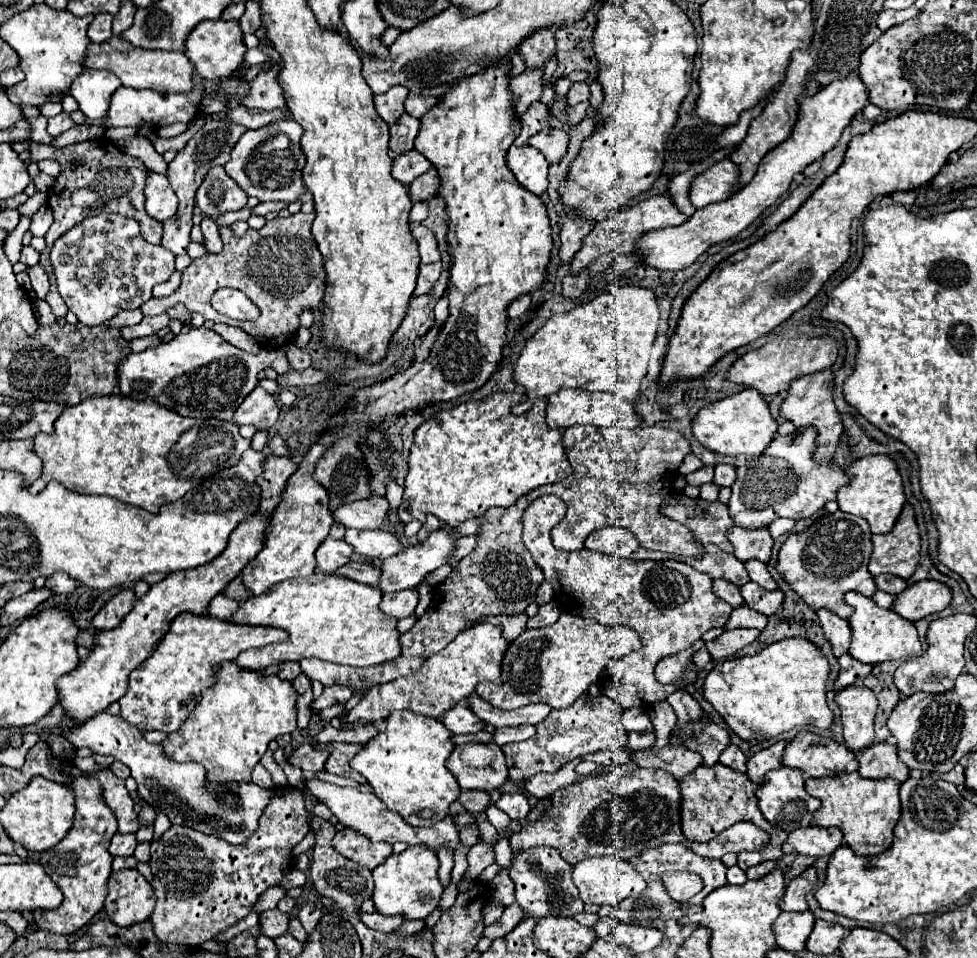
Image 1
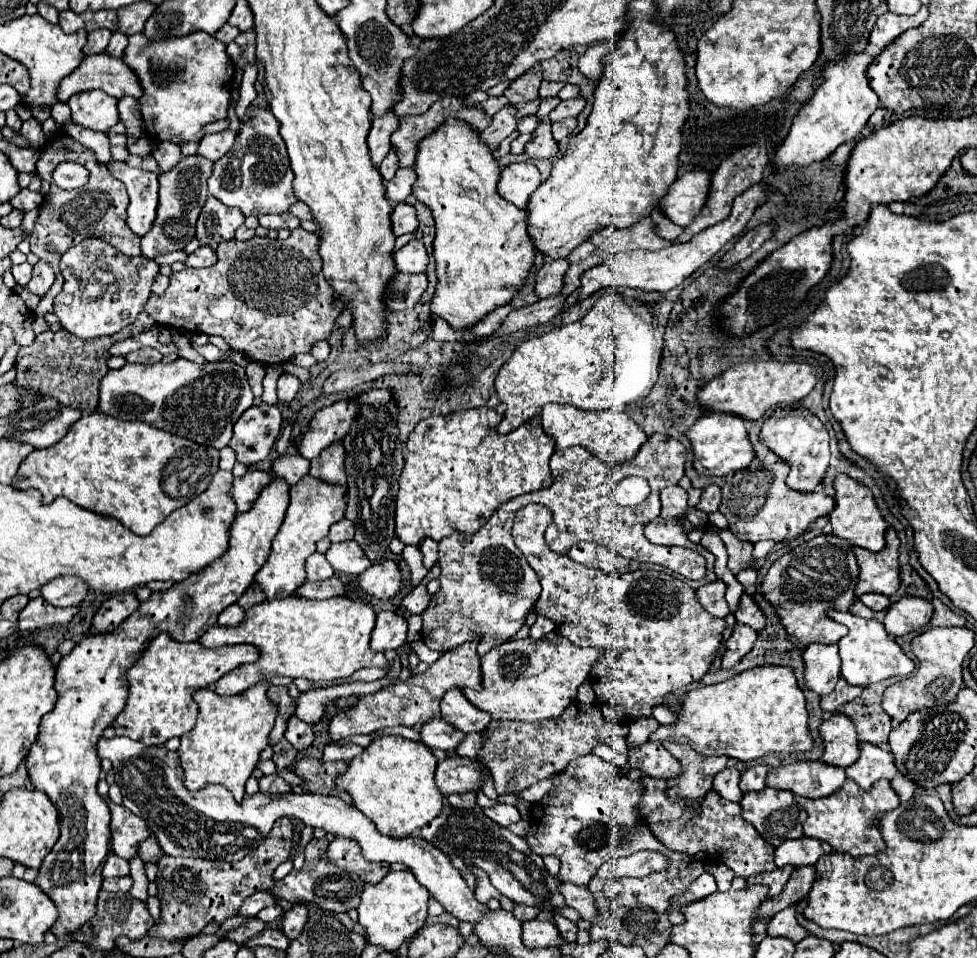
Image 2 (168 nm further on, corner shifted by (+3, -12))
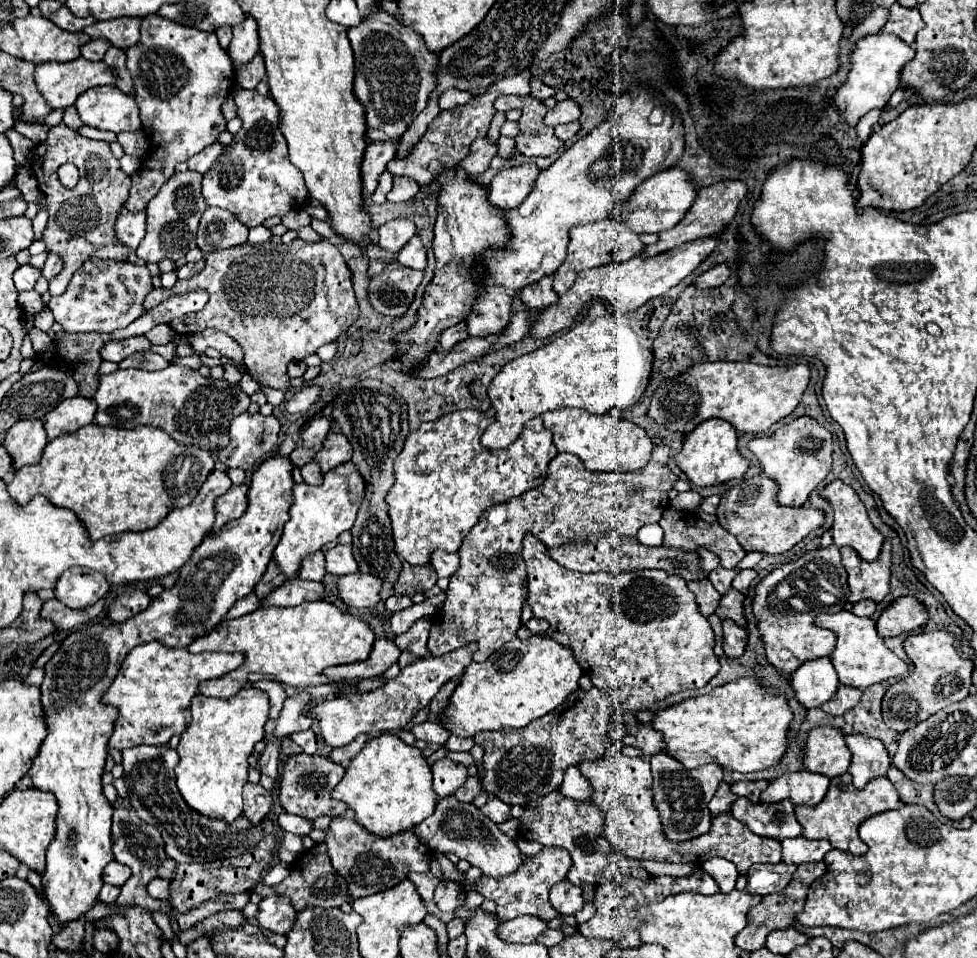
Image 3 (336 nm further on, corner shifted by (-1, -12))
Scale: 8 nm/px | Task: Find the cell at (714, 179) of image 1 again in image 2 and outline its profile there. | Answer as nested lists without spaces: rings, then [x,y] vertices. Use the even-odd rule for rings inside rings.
[[[709,171],[685,173],[683,177],[675,179],[675,183],[667,191],[667,197],[659,201],[659,207],[665,209],[667,217],[673,223],[687,227],[689,221],[693,221],[693,217],[697,217],[705,207],[705,201],[709,199],[709,187]]]

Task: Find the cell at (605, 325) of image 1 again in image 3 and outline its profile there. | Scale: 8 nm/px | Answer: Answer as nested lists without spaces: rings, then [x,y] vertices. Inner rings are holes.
[[[593,303],[581,323],[559,333],[551,343],[543,345],[541,349],[527,353],[517,361],[511,361],[491,381],[487,395],[491,405],[495,407],[495,421],[481,435],[481,445],[485,445],[487,449],[505,449],[521,435],[523,425],[529,419],[561,407],[577,407],[589,413],[607,413],[613,407],[626,410],[627,407],[635,405],[643,395],[649,383],[651,367],[653,367],[651,343],[639,341],[639,335],[633,331],[629,317],[627,315],[613,317],[609,311],[605,311],[601,303]]]

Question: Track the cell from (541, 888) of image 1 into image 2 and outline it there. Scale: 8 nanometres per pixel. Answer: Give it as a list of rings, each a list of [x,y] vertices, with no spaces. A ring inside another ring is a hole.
[[[445,801],[441,815],[429,821],[429,825],[425,825],[417,835],[443,849],[449,857],[459,855],[467,863],[485,869],[493,887],[517,905],[539,907],[539,911],[549,913],[557,913],[565,907],[565,897],[559,891],[559,879],[547,871],[543,859],[527,849],[525,839],[489,821],[481,809],[455,809]]]

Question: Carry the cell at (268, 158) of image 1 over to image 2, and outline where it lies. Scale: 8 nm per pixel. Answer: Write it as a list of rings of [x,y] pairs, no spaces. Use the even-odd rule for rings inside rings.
[[[257,109],[253,117],[255,119],[241,125],[241,133],[233,149],[229,149],[229,153],[225,153],[225,157],[215,163],[213,175],[207,181],[209,195],[217,197],[229,207],[241,209],[245,215],[285,213],[289,205],[297,201],[293,193],[295,175],[289,163],[287,147],[279,135],[279,123],[271,111]]]

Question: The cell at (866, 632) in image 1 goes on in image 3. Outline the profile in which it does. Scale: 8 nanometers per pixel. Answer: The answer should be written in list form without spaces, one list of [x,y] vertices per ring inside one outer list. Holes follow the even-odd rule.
[[[839,611],[839,613],[819,613],[819,617],[815,619],[815,625],[821,629],[829,629],[837,635],[837,645],[829,659],[843,685],[849,685],[855,689],[867,689],[869,685],[879,683],[883,679],[905,677],[909,673],[907,665],[883,645],[883,639],[877,635],[875,621],[867,617],[857,617],[851,611]]]

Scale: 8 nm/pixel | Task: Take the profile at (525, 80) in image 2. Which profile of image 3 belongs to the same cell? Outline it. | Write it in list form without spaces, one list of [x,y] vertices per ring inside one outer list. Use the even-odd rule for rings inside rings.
[[[501,95],[494,103],[496,111],[507,112],[510,109],[523,111],[519,119],[519,133],[515,137],[515,147],[521,155],[527,157],[549,157],[557,149],[563,147],[563,141],[555,137],[553,129],[543,123],[543,117],[547,113],[543,101],[527,95],[527,97],[517,97],[517,95]]]

